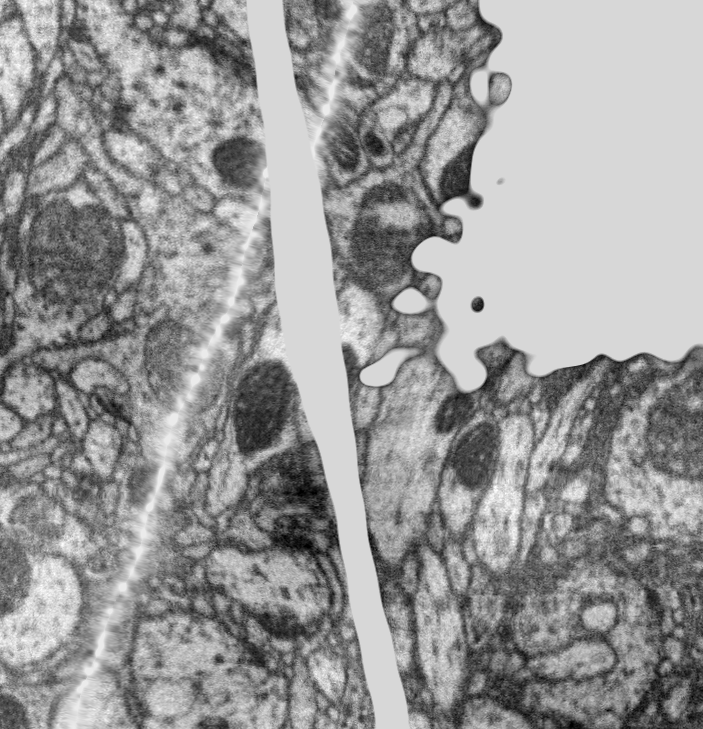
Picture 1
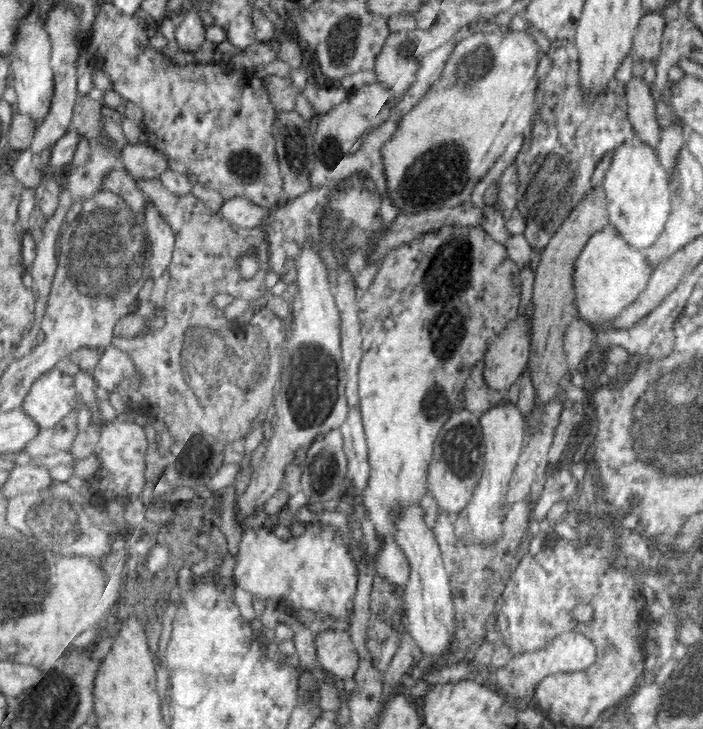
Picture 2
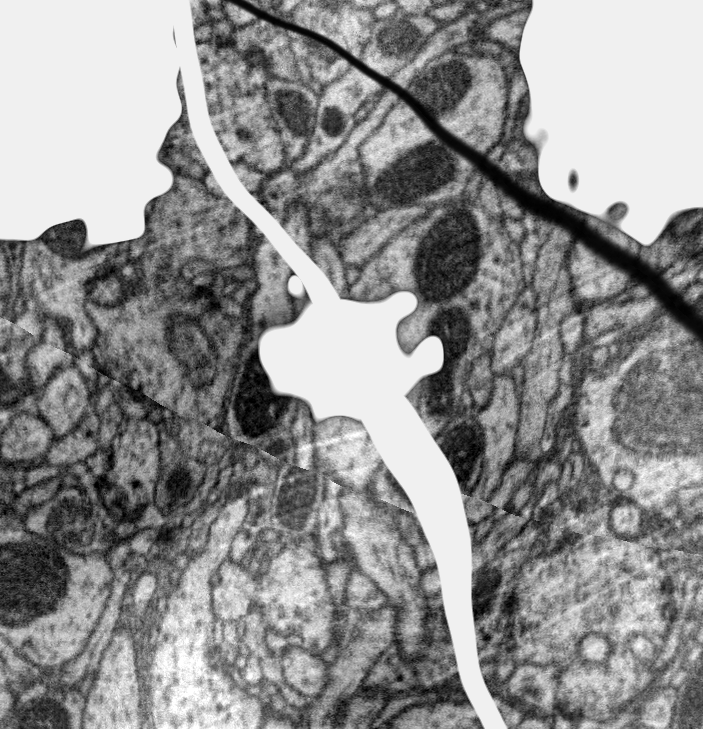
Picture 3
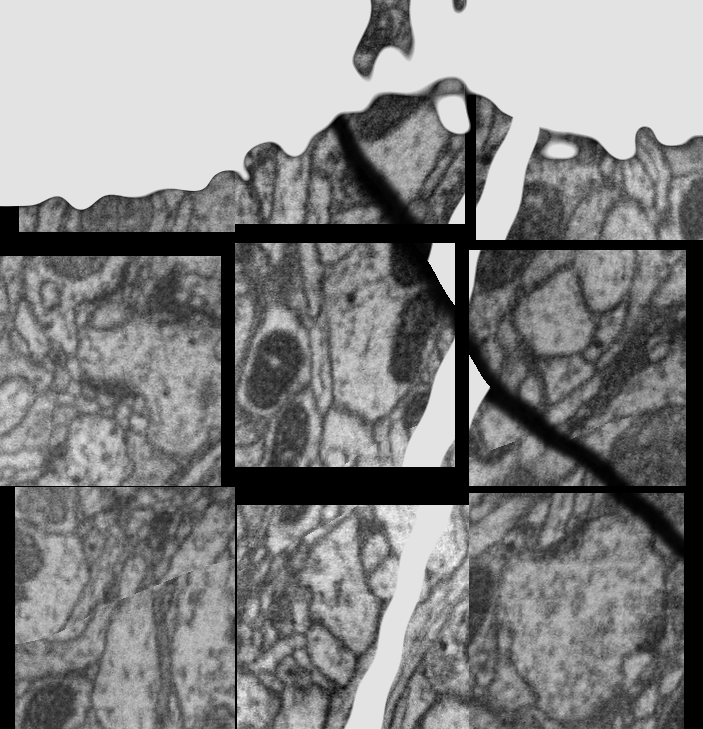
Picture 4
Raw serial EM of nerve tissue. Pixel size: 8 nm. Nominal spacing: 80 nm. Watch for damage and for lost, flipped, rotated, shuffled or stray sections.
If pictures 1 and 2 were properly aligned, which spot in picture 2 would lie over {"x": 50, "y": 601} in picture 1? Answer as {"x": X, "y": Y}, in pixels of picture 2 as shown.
{"x": 75, "y": 602}

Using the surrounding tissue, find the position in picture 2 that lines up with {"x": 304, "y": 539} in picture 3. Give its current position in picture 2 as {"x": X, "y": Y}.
{"x": 335, "y": 510}

